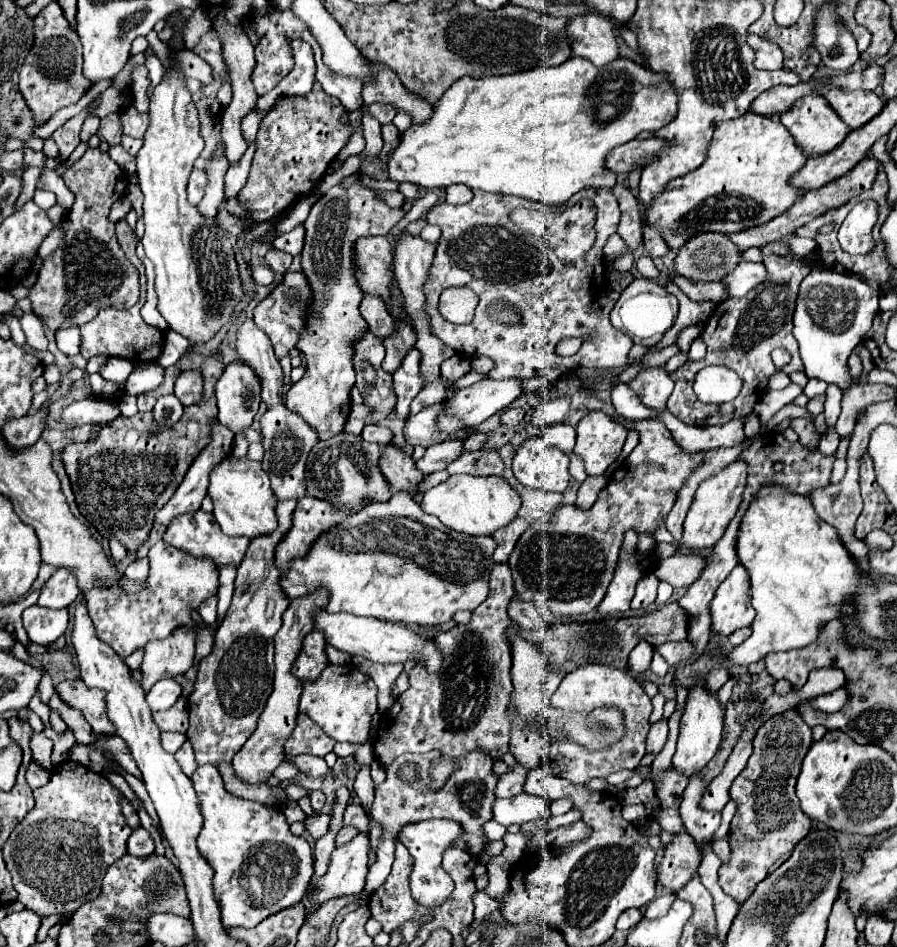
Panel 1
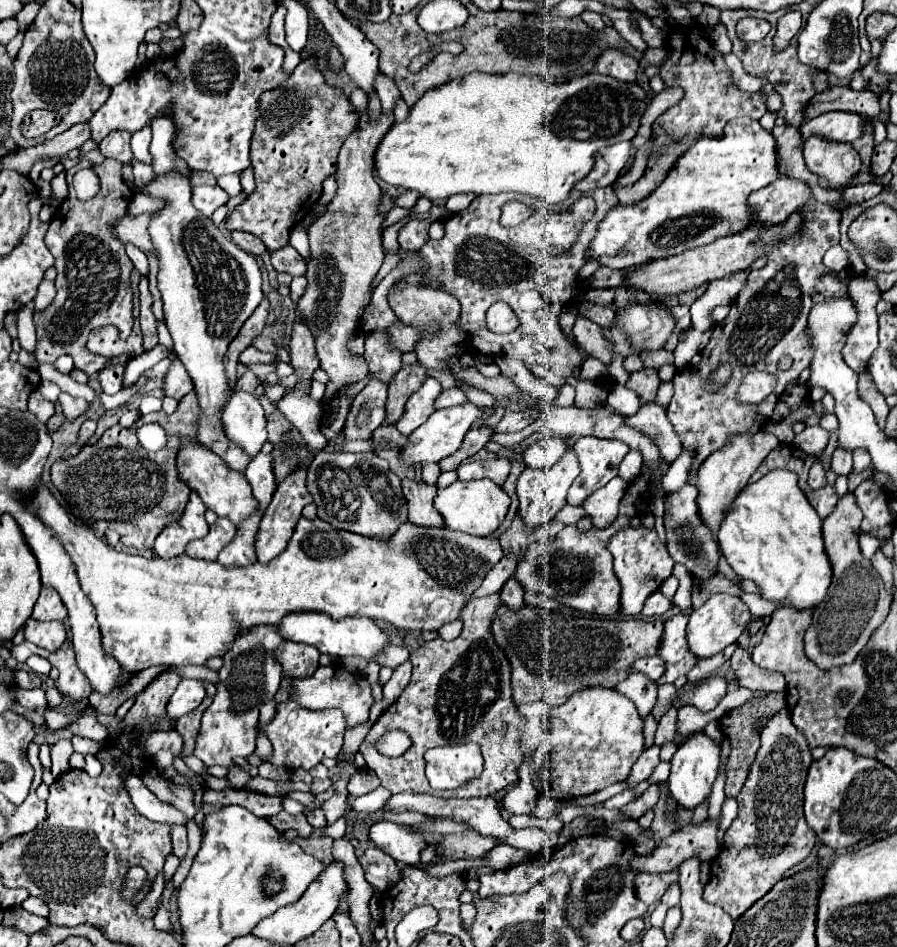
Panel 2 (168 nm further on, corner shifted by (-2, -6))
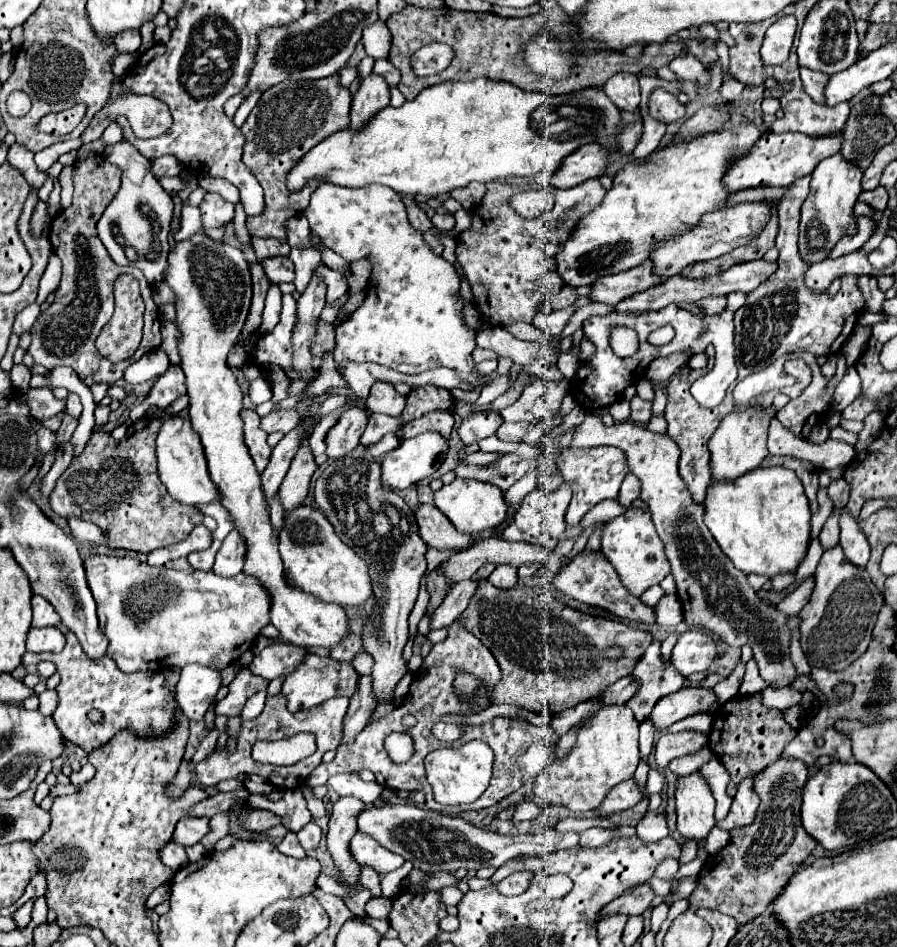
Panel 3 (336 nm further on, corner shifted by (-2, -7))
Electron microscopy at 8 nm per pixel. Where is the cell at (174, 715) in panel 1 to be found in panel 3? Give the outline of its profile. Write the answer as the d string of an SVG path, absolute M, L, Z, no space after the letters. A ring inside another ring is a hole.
M44 691L42 695L38 695L40 697L40 713L42 715L52 715L54 711L56 711L56 707L58 707L58 695L56 695L56 691Z

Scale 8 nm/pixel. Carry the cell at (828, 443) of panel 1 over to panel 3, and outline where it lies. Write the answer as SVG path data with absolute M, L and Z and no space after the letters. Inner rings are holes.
M840 509L840 529L842 529L840 547L846 559L856 567L866 567L870 557L870 545L864 533L860 533L860 527L856 525L856 521L850 519L850 515L844 509Z

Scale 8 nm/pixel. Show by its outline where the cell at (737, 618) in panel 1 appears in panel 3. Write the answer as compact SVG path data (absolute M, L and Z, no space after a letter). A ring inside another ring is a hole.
M692 629L680 635L672 651L670 663L682 677L688 677L690 673L706 671L714 657L716 657L716 645L712 637L704 631Z

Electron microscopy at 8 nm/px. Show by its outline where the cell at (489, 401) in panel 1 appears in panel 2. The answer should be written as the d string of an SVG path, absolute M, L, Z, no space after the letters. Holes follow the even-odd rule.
M466 402L466 404L460 404L460 406L452 406L452 408L444 408L444 410L436 410L436 414L432 414L420 428L416 428L412 432L412 436L408 436L408 442L406 446L402 448L402 462L406 466L412 466L412 464L424 464L424 462L440 462L442 458L454 454L460 444L462 444L462 438L466 436L466 432L474 426L474 422L478 418L484 416L484 410L482 406L476 406L472 402Z

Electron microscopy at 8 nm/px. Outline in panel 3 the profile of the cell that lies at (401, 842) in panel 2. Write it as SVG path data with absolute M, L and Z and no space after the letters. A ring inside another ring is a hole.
M360 833L352 837L350 853L360 867L372 867L378 875L386 875L404 863L400 855L384 851L384 847L380 847L374 839L368 839L368 835Z

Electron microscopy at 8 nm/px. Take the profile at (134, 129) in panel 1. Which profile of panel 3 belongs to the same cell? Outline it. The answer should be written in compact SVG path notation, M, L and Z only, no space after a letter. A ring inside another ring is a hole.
M164 155L160 159L154 159L152 161L152 171L156 177L174 177L174 175L180 175L182 171L182 163L176 159L176 157L170 157L170 155Z

